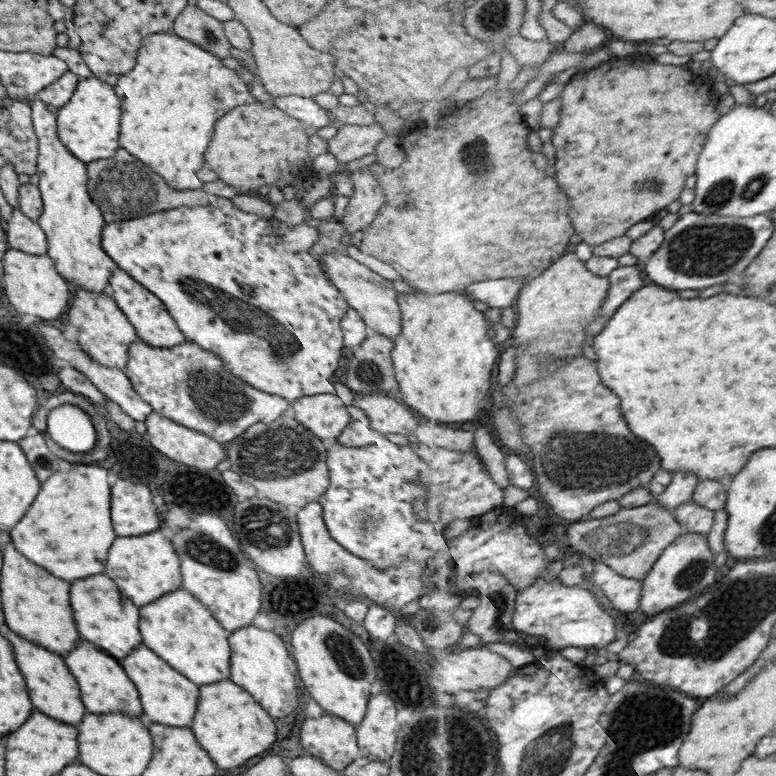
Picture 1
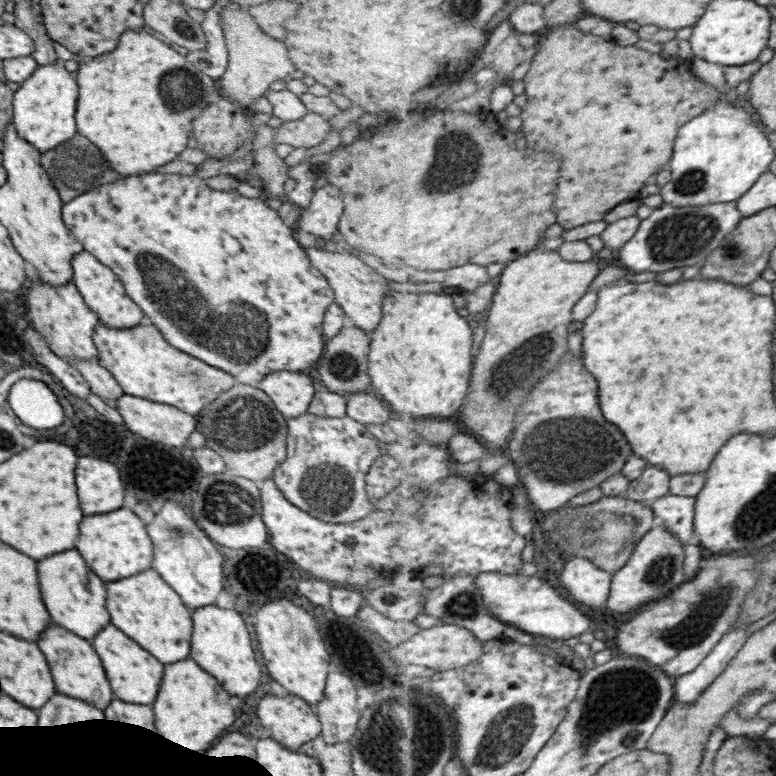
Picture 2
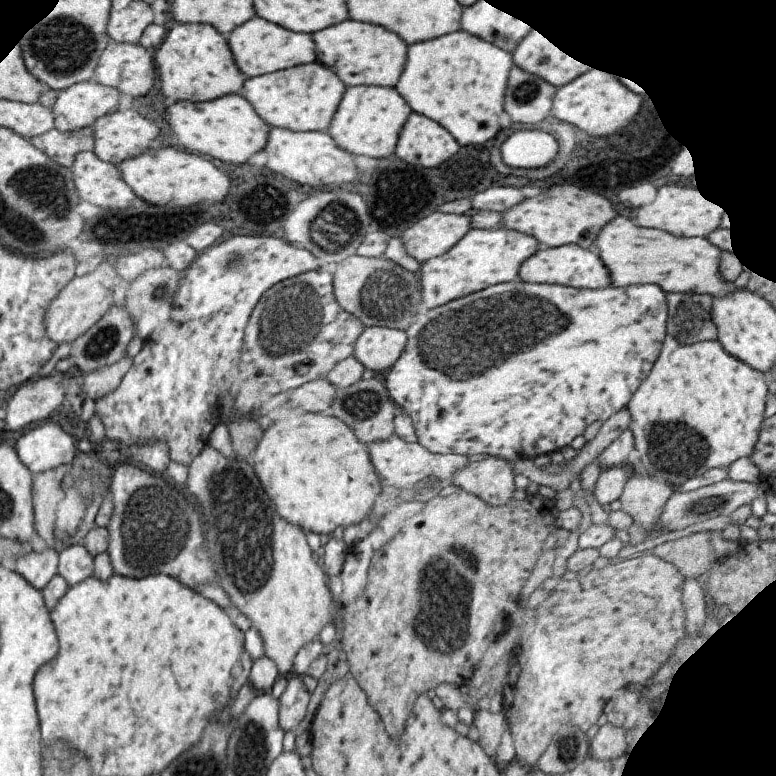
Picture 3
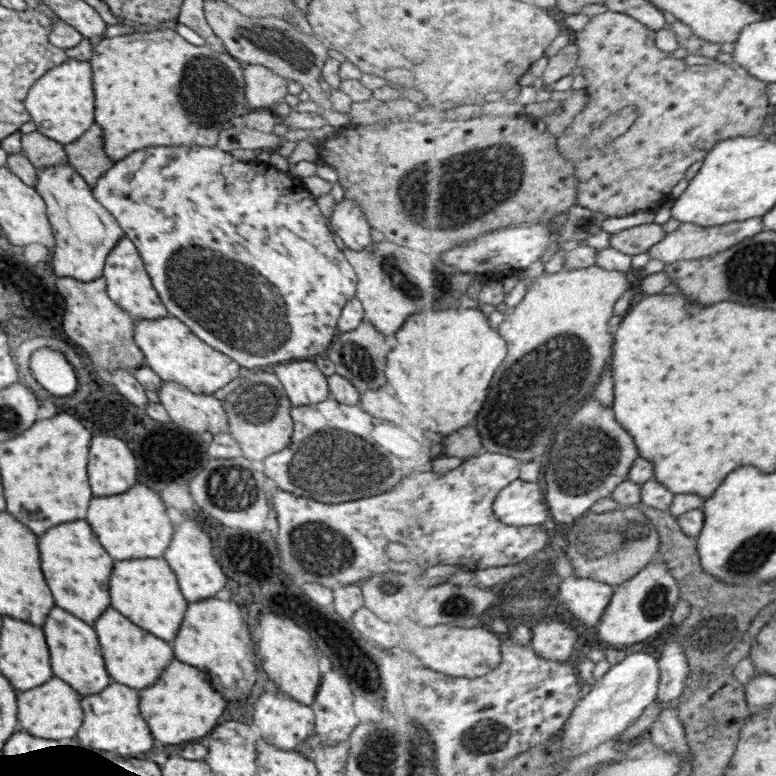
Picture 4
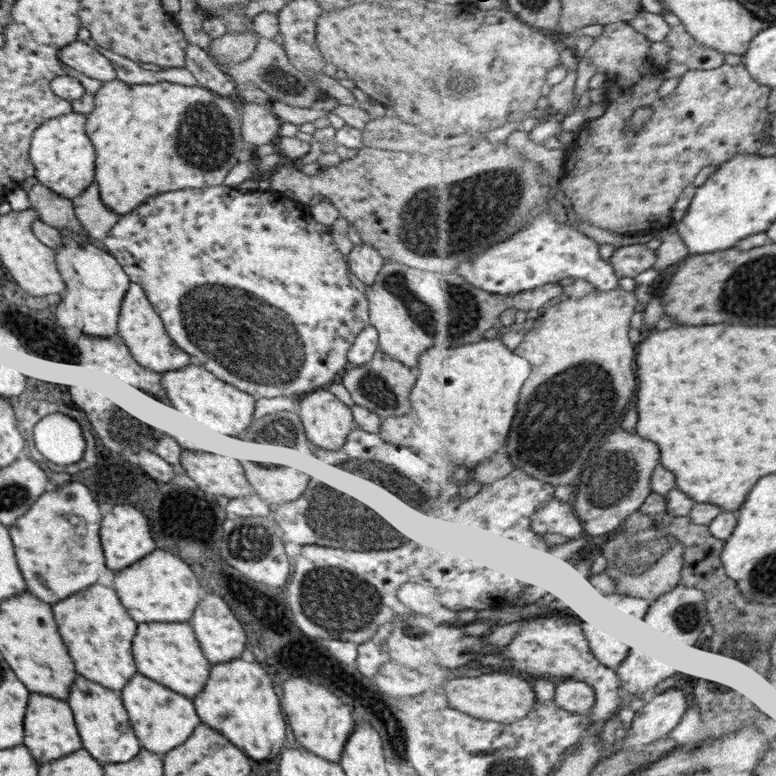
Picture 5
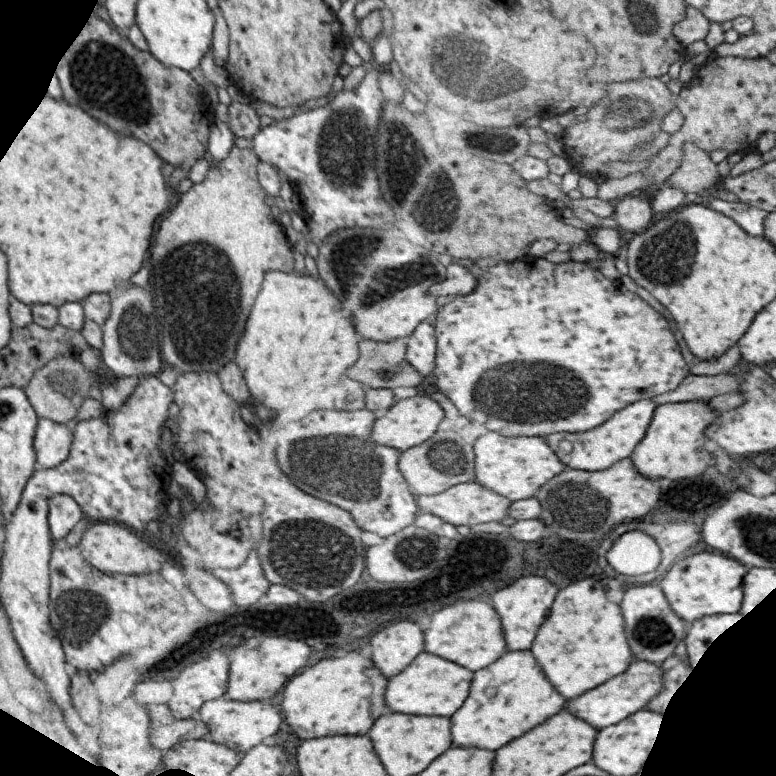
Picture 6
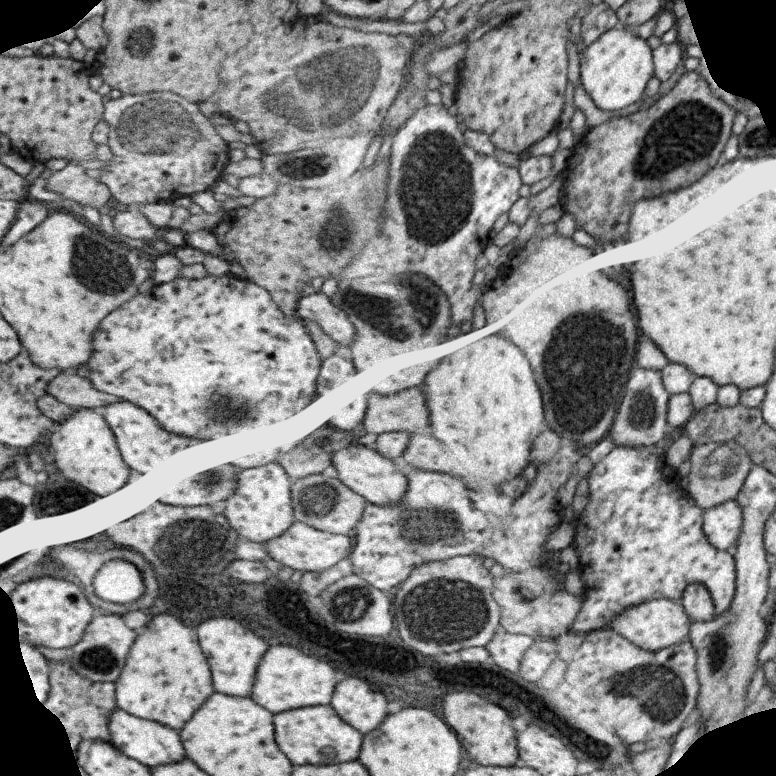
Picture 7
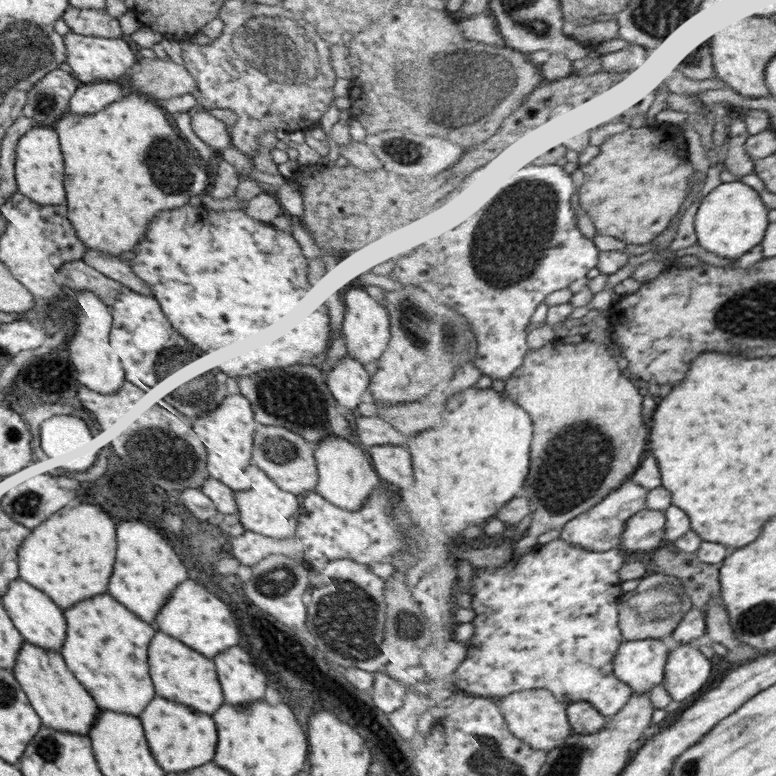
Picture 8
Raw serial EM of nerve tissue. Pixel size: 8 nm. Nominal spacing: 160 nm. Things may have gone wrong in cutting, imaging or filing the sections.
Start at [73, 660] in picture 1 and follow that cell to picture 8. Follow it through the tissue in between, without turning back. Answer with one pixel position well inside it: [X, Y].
[120, 750]

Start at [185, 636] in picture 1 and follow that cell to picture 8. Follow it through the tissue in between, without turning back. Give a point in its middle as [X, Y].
[179, 674]

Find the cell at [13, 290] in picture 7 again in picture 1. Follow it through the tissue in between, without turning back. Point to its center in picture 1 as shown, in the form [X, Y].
[166, 108]

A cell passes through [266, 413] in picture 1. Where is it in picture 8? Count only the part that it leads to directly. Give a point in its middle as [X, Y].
[223, 440]

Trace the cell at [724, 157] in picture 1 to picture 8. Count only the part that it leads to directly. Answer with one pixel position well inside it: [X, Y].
[732, 219]

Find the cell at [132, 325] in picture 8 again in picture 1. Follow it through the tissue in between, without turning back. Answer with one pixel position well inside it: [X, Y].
[154, 326]

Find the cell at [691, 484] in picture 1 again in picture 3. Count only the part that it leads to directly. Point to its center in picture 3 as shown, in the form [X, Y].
[74, 564]

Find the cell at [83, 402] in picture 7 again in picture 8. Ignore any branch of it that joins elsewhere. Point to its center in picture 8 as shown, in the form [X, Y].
[112, 267]

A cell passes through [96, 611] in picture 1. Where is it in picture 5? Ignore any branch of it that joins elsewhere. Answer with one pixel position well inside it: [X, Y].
[98, 633]

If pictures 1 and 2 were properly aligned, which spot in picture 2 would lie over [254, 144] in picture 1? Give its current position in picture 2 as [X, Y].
[225, 130]

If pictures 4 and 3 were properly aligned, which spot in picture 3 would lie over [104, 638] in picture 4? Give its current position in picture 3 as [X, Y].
[287, 31]

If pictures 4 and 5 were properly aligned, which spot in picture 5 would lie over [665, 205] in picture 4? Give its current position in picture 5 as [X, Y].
[672, 222]

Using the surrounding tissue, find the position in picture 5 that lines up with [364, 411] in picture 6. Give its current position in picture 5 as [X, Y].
[374, 439]

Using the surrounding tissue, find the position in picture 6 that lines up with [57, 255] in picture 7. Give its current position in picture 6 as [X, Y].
[711, 261]

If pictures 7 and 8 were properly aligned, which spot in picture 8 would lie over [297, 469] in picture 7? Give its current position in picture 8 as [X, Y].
[270, 412]

